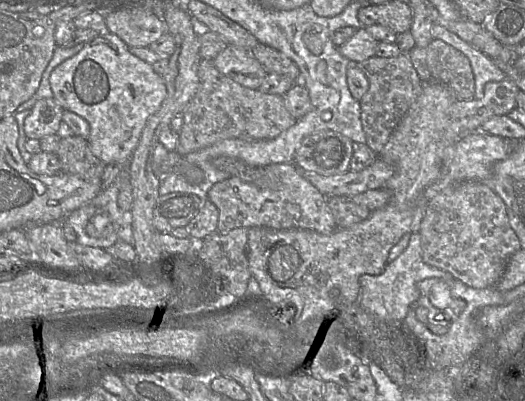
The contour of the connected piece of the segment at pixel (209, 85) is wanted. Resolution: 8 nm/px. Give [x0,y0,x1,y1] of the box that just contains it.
[176,59,297,157]

